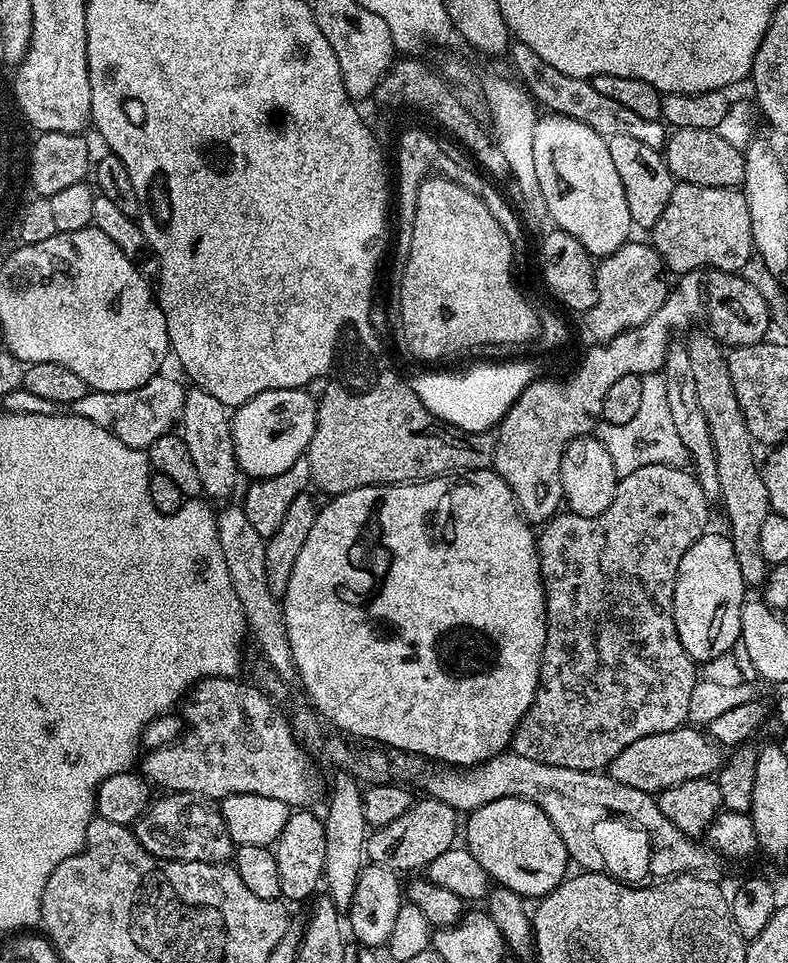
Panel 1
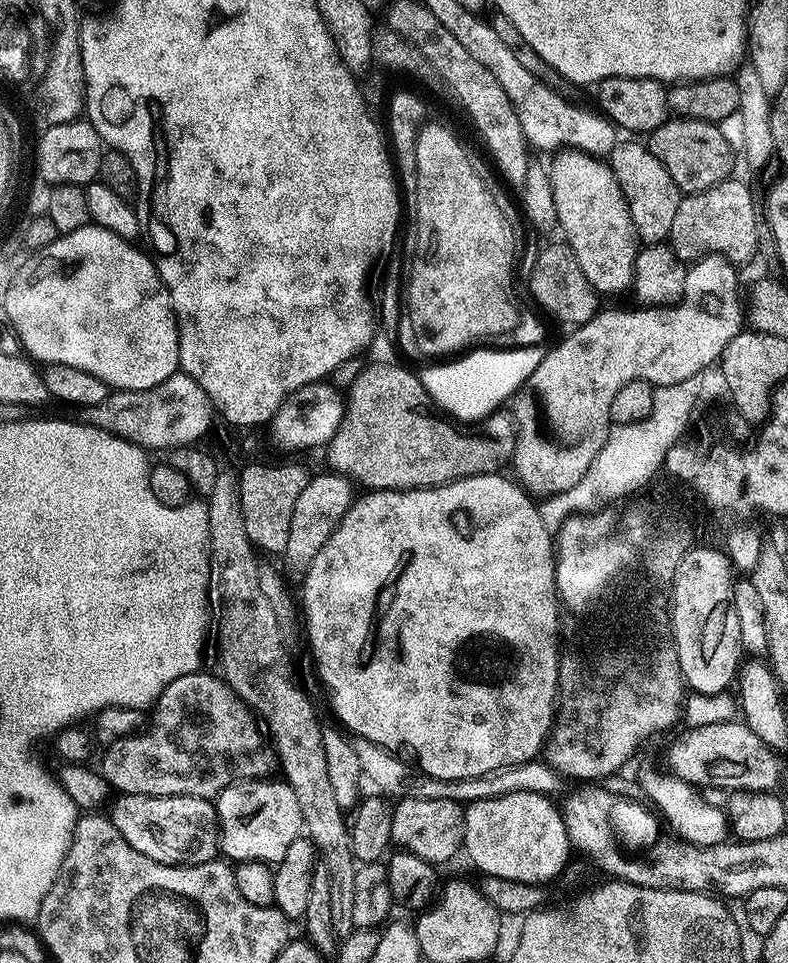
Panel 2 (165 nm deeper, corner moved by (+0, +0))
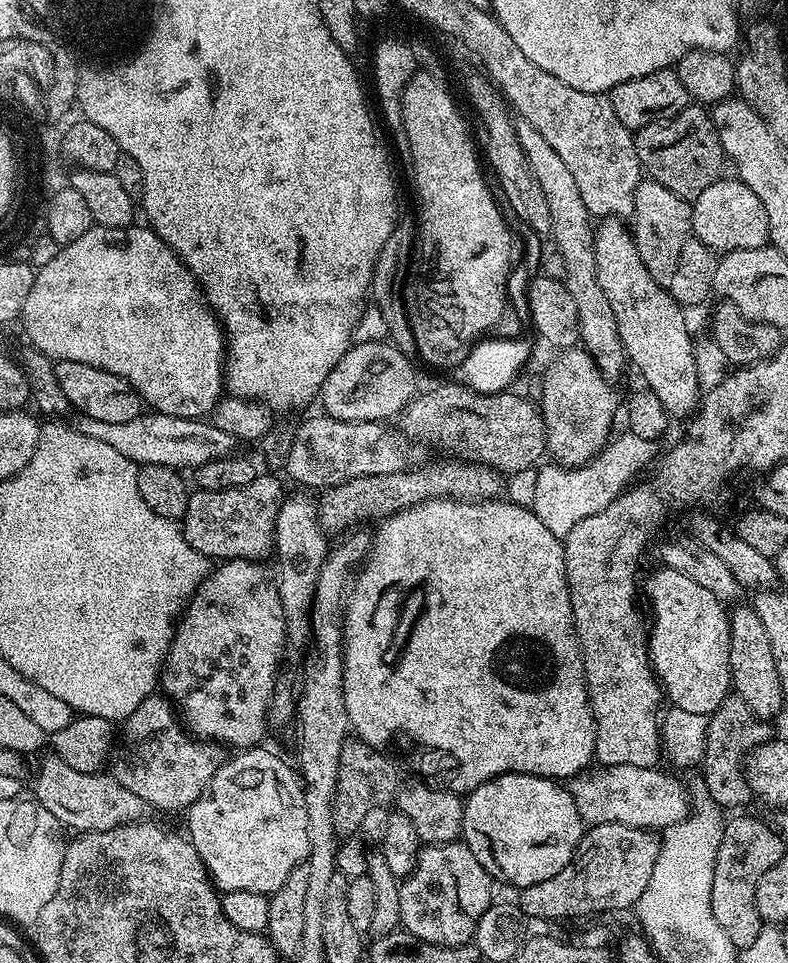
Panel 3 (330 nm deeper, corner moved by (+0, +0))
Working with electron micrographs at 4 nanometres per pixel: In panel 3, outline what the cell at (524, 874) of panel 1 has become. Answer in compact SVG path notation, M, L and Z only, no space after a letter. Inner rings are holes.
M507 772L479 784L464 800L463 843L482 862L493 881L505 880L516 890L554 878L572 861L585 831L571 791L544 776Z

